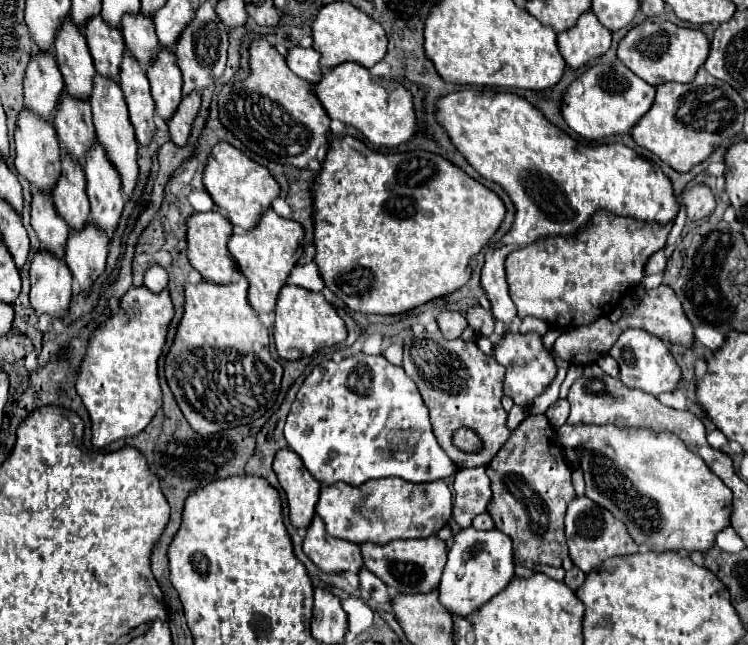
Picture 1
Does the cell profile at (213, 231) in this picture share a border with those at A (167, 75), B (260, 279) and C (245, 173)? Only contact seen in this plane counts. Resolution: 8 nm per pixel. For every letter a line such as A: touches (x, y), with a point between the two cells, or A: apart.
A: apart
B: touches (231, 255)
C: touches (224, 216)

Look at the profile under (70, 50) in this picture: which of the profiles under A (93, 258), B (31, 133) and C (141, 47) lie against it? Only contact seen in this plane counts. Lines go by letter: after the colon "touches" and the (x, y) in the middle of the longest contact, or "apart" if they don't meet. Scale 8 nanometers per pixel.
A: apart
B: apart
C: apart

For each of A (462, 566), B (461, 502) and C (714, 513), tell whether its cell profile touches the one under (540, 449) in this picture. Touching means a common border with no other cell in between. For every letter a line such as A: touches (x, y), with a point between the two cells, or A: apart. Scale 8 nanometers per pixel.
A: touches (509, 540)
B: touches (490, 487)
C: touches (558, 439)

